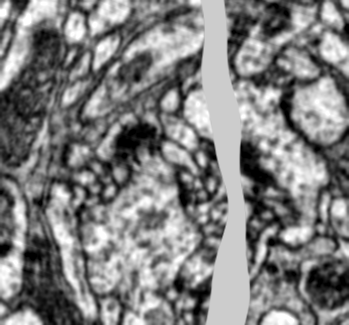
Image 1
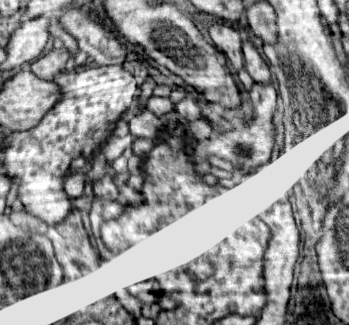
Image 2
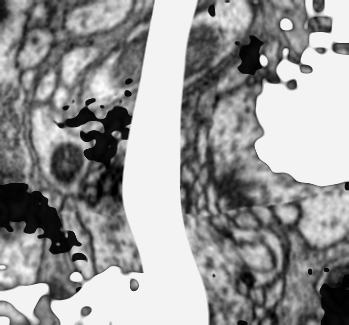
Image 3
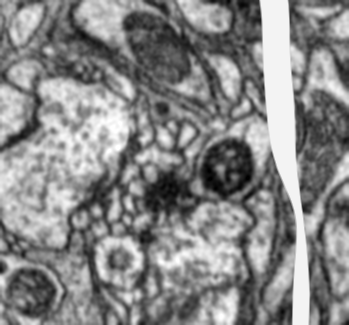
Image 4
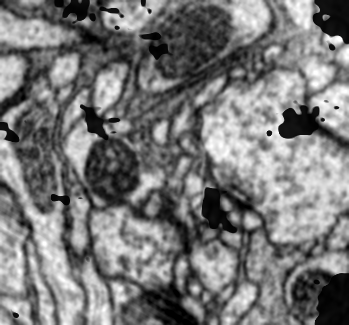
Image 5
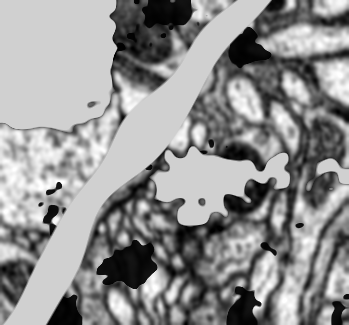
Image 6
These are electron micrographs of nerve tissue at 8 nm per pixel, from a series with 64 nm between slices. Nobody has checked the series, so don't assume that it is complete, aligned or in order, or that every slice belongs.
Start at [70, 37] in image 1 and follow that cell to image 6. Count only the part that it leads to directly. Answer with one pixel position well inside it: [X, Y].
[292, 84]

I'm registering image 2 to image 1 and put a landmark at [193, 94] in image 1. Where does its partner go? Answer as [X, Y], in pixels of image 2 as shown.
[128, 74]

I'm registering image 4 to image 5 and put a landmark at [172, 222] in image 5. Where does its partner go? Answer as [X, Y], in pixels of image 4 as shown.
[161, 224]

